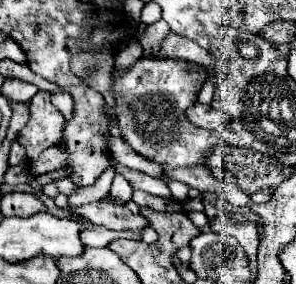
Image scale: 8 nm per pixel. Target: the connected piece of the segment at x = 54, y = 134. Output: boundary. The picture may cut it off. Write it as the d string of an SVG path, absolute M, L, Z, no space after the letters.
M41 90L38 91L30 102L29 121L25 128L21 130L21 134L19 134L19 144L25 148L27 158L29 158L29 160L37 160L43 150L47 150L49 146L59 144L59 142L63 140L63 124L65 124L65 118L63 118L63 114L53 106L51 93Z

